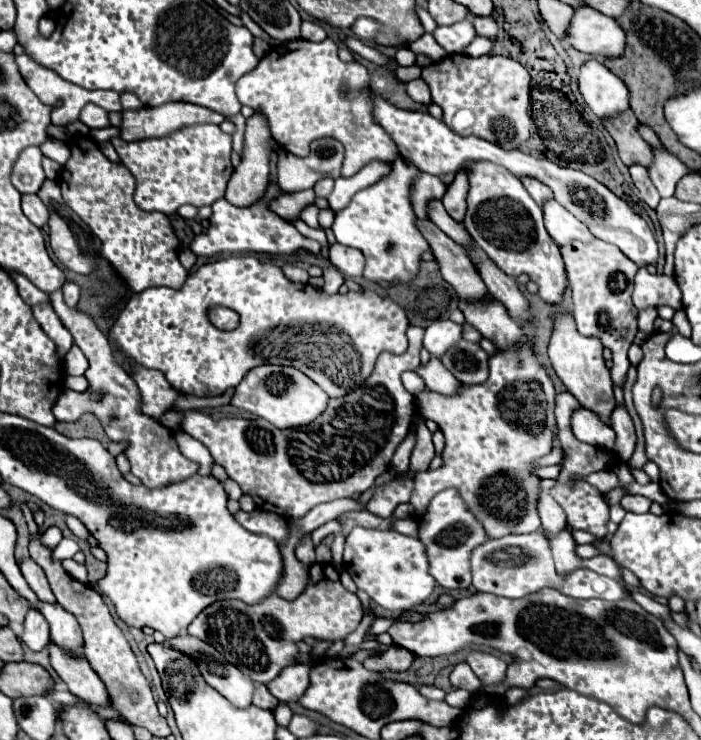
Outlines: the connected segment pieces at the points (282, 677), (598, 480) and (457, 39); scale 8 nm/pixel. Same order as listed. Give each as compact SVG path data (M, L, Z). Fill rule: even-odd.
M303 662L283 668L283 672L269 682L269 692L281 702L297 702L309 684L309 672L313 662Z
M602 470L592 473L587 477L587 481L591 485L595 486L601 494L609 492L613 486L617 486L617 484L619 484L619 480L617 480L617 476L615 476L615 472L613 472L613 470Z
M465 20L465 22L451 24L451 26L437 26L433 36L447 50L447 54L459 54L473 42L477 32L473 24Z

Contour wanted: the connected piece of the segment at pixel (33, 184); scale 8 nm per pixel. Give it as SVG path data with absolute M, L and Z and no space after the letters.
M30 146L21 152L11 173L11 183L20 194L36 194L46 176L41 170L43 152L38 146Z

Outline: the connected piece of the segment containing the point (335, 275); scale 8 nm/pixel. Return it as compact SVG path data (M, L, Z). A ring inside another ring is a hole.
M329 266L329 268L325 268L323 270L323 278L325 278L325 286L323 286L323 292L325 294L337 294L337 290L339 290L339 286L343 284L343 274L337 270L337 268L333 268L333 266Z

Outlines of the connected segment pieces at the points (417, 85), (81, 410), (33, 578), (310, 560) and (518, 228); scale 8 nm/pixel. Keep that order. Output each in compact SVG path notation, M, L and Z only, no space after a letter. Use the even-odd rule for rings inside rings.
M421 78L407 82L407 86L405 86L405 88L407 88L407 94L409 94L409 96L411 96L415 102L425 104L425 106L433 104L431 94L429 94L429 86L425 86L425 82L423 82Z
M61 290L53 292L49 298L51 298L53 310L61 318L63 326L71 332L75 344L81 348L81 352L89 360L89 368L85 372L89 388L85 392L75 392L75 390L65 388L59 394L57 402L53 404L53 416L61 422L75 422L83 414L95 414L101 420L105 434L113 442L127 440L125 456L131 462L131 472L137 478L141 478L141 482L147 488L165 488L173 482L183 482L196 474L198 465L179 452L173 432L169 428L165 428L159 420L141 412L141 392L139 392L135 380L129 374L125 374L125 370L121 370L121 366L117 366L117 362L113 362L113 354L109 354L107 336L95 326L95 322L87 314L79 312L77 308L67 308L63 302ZM95 392L101 394L101 400L93 400L91 394L95 394Z
M31 558L23 560L21 562L21 574L25 576L31 590L37 594L39 602L57 602L51 588L49 588L47 576L45 576L45 572L43 572L43 568L39 564L35 564Z
M305 542L305 544L299 544L295 548L295 556L305 564L305 566L313 566L317 560L315 560L315 546L313 542Z
M473 162L469 168L469 194L465 228L473 240L485 250L485 254L509 276L529 274L539 284L539 296L545 302L559 302L565 290L565 268L559 254L559 246L549 238L543 226L543 212L533 202L519 178L509 174L503 166L491 166L491 162Z

